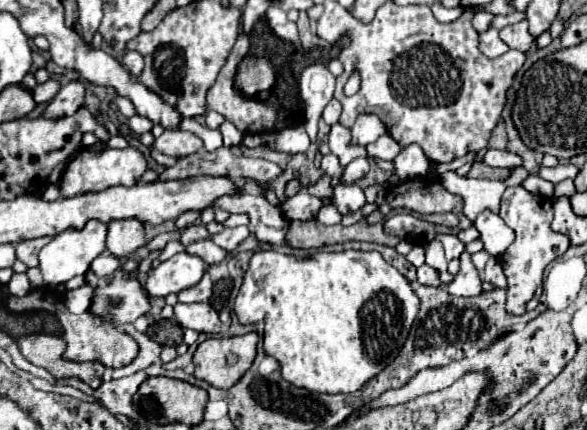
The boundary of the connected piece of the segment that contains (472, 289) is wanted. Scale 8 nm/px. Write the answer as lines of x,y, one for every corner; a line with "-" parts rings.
470,253
460,255
460,271
452,283
444,283
442,289
454,297
474,297
482,293
478,271
470,261

